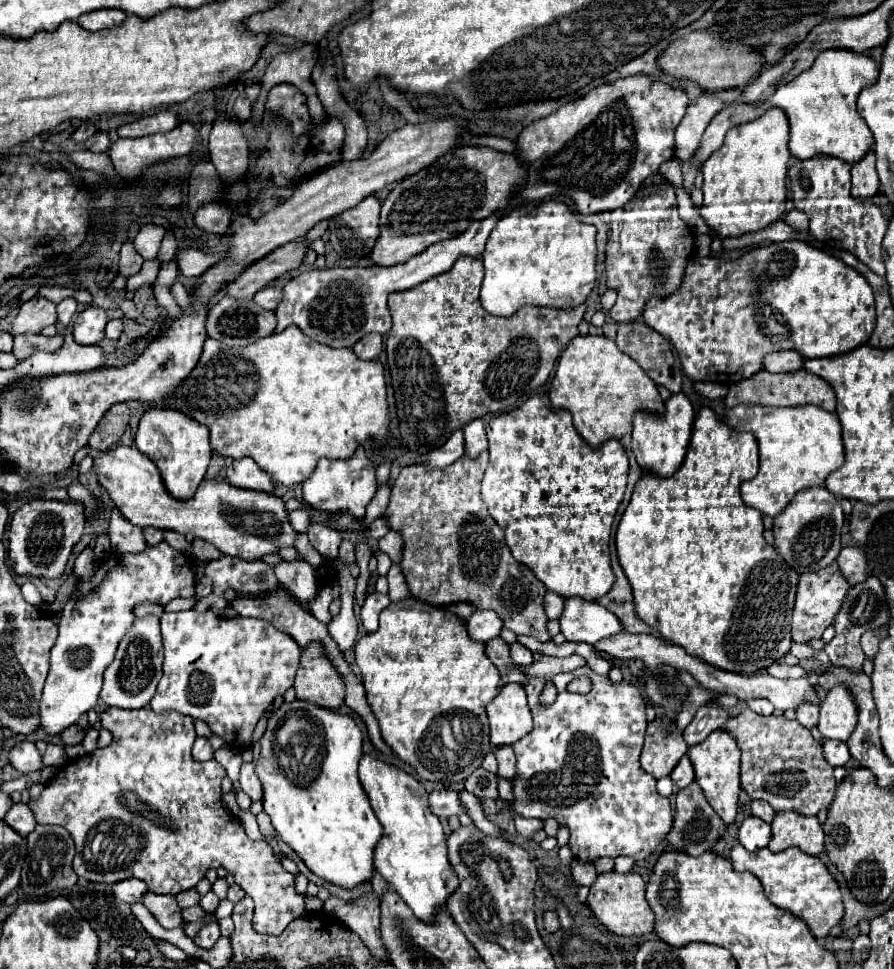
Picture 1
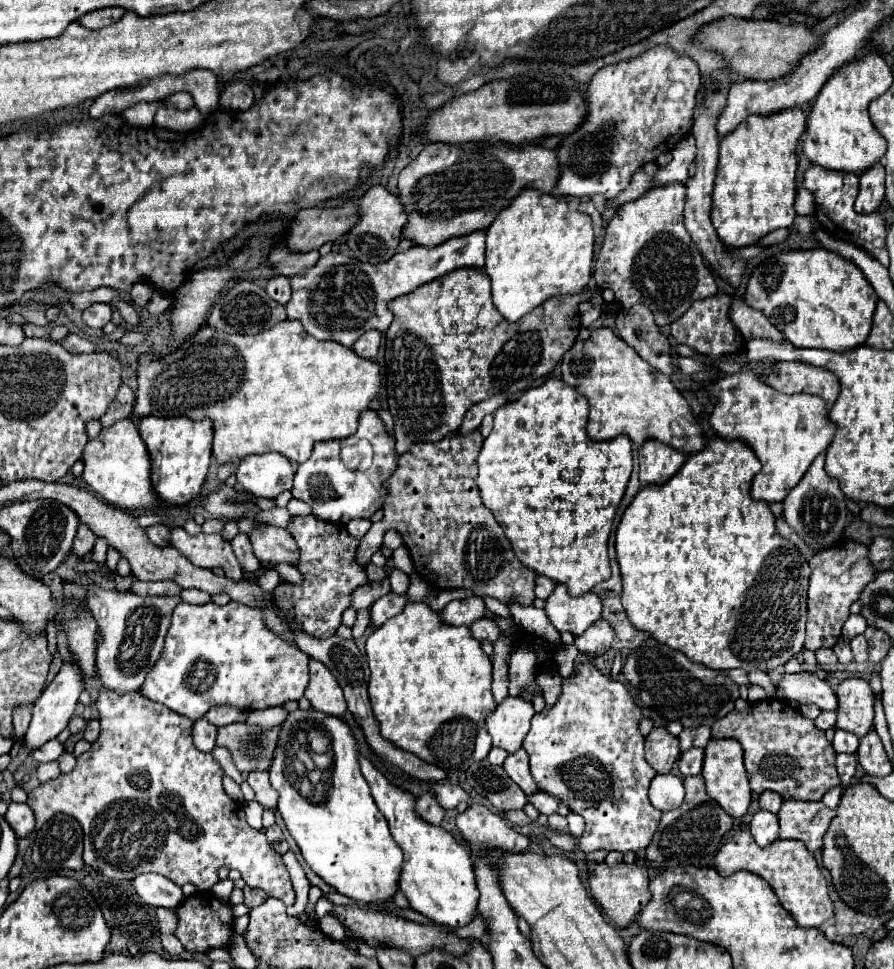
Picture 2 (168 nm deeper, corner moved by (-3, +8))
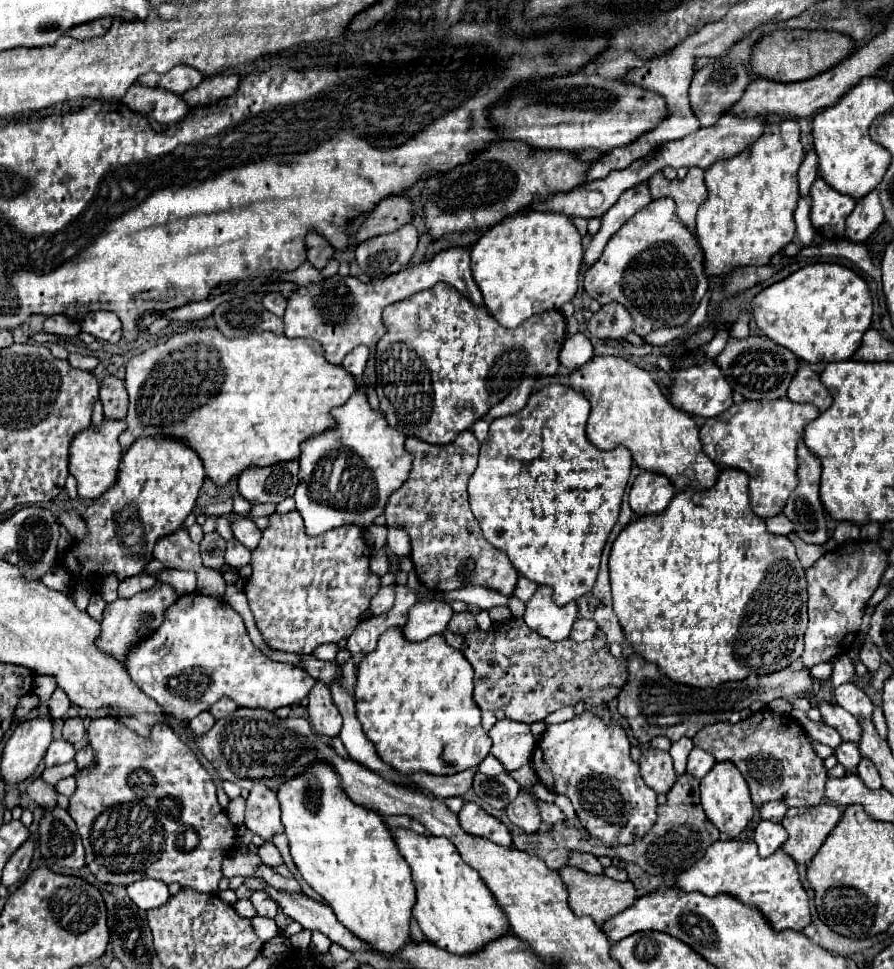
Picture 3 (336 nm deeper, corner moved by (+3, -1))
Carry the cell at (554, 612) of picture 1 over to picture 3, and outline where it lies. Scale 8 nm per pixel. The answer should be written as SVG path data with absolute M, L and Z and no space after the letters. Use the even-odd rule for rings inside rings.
M521 576L519 582L517 582L517 594L515 594L515 596L521 598L523 602L529 602L529 598L533 598L535 592L537 592L537 584Z

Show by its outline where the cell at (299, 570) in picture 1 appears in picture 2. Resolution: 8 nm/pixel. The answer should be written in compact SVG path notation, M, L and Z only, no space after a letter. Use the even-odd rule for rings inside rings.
M263 523L255 525L255 529L249 533L253 553L261 561L285 561L289 565L295 565L299 553L293 537L287 529Z

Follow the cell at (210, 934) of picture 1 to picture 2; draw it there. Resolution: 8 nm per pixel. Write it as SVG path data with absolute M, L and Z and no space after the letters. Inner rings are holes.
M211 893L191 895L177 909L177 929L175 937L183 943L183 947L191 953L205 953L209 949L227 949L233 939L233 917L231 905L227 901L217 899Z

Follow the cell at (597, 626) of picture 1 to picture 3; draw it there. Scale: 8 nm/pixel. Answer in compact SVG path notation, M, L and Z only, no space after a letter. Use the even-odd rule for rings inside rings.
M539 586L537 594L527 602L527 610L523 614L525 624L549 638L551 642L567 640L571 636L571 628L579 618L577 602L569 602L565 606L557 606L553 602L553 592L549 586Z

